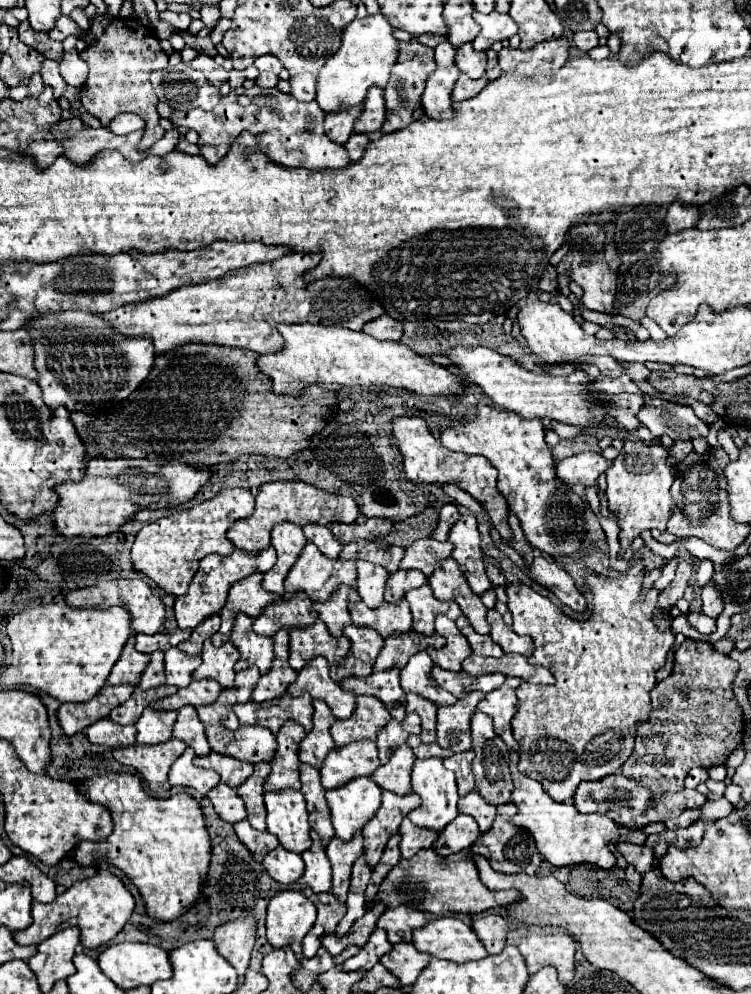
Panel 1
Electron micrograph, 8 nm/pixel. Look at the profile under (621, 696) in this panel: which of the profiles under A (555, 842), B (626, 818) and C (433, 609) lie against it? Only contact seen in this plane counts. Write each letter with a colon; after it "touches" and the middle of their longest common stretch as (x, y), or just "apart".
A: touches (544, 789)
B: touches (592, 781)
C: apart

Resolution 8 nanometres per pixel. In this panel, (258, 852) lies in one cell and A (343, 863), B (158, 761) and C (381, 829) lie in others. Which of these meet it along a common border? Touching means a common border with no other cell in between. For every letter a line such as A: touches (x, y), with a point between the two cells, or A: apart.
A: apart
B: apart
C: apart

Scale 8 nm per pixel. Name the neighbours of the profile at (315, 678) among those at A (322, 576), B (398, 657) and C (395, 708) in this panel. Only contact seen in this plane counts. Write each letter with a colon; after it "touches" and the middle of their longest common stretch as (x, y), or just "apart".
A: apart
B: apart
C: touches (347, 691)

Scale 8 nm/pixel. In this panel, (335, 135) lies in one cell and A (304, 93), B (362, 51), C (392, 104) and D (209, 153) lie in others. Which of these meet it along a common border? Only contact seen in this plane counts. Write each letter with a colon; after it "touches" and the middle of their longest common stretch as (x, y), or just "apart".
A: apart
B: touches (343, 107)
C: apart
D: touches (328, 136)

